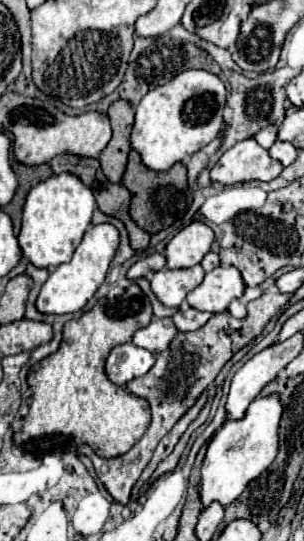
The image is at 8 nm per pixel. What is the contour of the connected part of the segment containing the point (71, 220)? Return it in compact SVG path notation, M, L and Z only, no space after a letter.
M73 173L51 175L37 183L23 207L23 225L19 233L19 247L23 255L37 267L55 269L57 265L71 259L73 251L81 243L83 233L91 225L91 215L95 209L93 191L83 185L83 181Z

